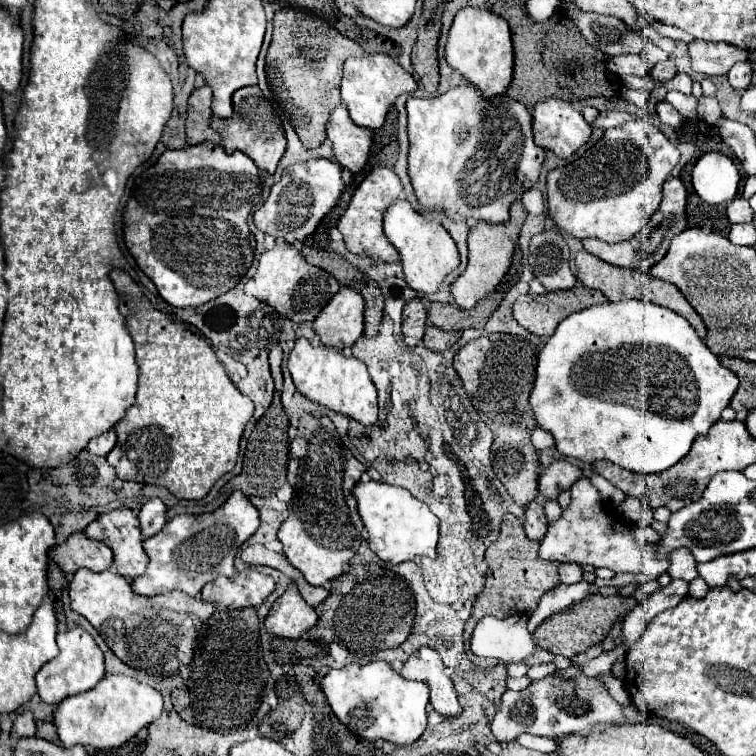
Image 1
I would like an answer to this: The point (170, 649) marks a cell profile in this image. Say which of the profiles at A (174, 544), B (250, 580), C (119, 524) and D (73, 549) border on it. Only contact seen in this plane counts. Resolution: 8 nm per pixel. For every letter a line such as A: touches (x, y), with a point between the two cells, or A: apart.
A: touches (161, 593)
B: touches (209, 601)
C: touches (120, 574)
D: touches (91, 570)

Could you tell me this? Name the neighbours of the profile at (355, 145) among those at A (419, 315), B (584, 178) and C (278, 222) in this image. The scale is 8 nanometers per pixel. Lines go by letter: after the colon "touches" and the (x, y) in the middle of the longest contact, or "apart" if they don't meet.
A: apart
B: apart
C: touches (338, 163)

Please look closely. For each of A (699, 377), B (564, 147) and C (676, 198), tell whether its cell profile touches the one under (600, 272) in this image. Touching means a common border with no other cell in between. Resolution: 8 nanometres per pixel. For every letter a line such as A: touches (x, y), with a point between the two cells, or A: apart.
A: touches (664, 307)
B: apart
C: touches (612, 263)

